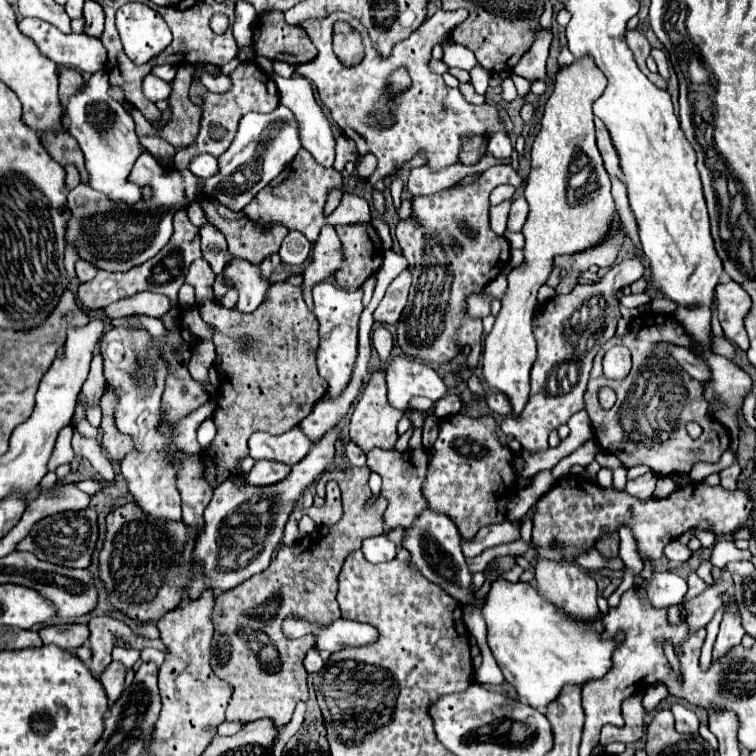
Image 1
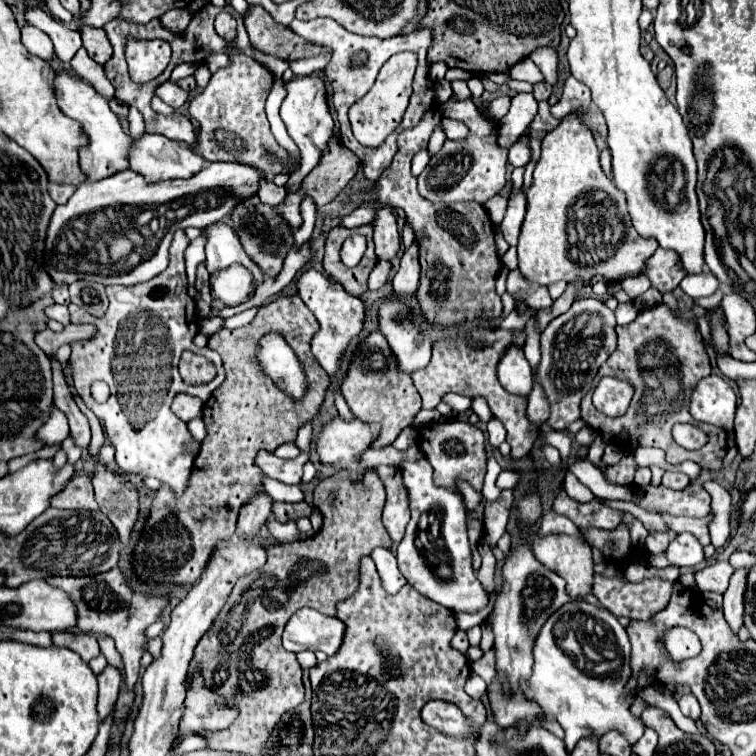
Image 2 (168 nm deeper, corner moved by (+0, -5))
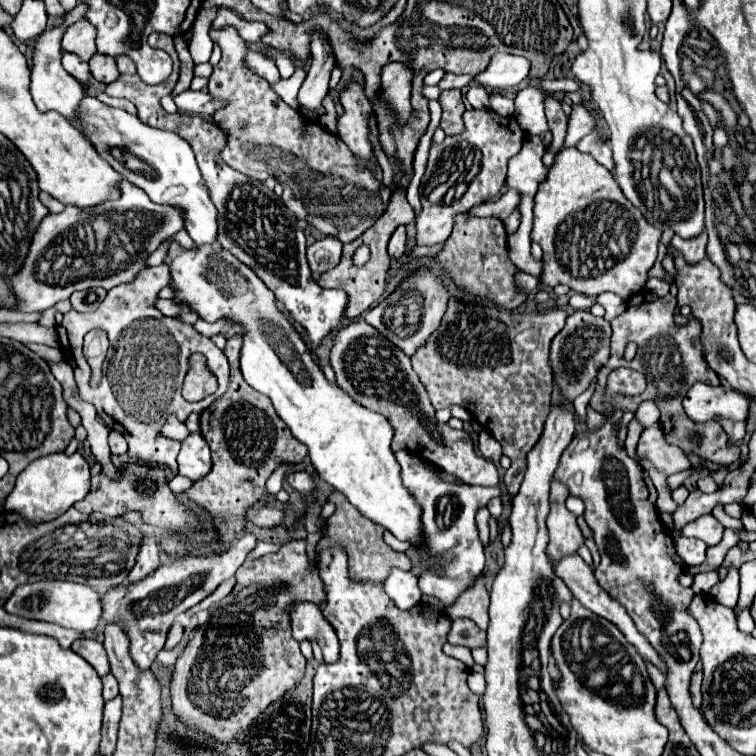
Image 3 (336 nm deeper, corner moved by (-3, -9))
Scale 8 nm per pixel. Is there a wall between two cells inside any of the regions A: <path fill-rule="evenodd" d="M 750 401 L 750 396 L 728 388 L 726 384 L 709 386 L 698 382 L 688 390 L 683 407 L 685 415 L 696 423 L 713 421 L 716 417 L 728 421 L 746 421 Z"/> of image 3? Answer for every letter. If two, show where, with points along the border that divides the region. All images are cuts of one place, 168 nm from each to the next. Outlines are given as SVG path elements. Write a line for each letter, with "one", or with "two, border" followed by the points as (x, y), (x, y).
A: one

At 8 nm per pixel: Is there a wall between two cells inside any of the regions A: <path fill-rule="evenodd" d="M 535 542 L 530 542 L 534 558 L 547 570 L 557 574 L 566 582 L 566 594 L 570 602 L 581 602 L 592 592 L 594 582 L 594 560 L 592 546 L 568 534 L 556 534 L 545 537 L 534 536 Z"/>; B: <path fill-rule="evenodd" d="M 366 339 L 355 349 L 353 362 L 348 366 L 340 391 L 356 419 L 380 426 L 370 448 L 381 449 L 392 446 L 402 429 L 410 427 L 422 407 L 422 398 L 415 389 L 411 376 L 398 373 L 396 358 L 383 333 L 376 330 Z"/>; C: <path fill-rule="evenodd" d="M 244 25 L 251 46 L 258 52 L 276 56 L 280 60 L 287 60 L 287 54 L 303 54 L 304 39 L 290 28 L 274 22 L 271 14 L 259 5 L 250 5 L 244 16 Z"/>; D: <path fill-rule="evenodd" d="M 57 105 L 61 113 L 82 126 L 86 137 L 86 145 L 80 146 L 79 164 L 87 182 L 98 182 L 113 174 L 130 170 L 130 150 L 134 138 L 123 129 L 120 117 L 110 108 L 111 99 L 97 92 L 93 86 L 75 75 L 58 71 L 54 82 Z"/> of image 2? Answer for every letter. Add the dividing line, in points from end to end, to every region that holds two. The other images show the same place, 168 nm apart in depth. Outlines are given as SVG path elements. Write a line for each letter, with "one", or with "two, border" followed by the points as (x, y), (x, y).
A: one
B: one
C: one
D: one

